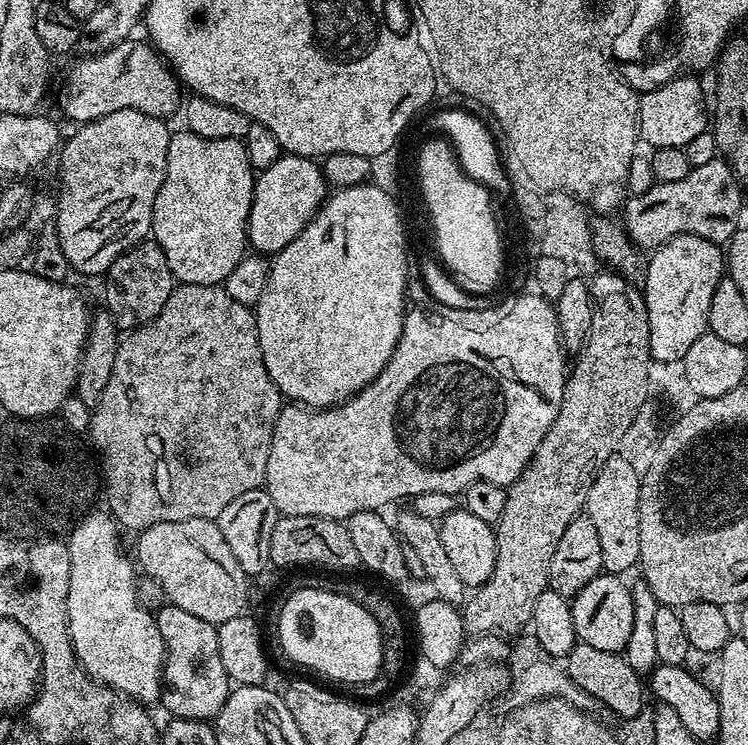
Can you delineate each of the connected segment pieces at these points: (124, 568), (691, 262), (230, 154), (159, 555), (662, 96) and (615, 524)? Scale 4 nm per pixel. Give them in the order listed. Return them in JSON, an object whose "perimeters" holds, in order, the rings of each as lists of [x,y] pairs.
{"perimeters":[[[[92,510],[84,517],[83,521],[71,529],[70,535],[67,537],[68,553],[70,554],[70,586],[68,587],[68,636],[72,640],[72,649],[76,652],[76,659],[80,661],[80,665],[84,667],[85,672],[92,677],[98,684],[105,684],[107,688],[113,688],[115,692],[119,692],[125,698],[140,701],[145,706],[155,705],[159,701],[162,691],[162,681],[164,678],[164,643],[162,642],[162,634],[158,634],[158,626],[156,625],[156,617],[150,611],[140,605],[140,600],[136,597],[136,572],[133,561],[124,557],[124,552],[120,549],[121,529],[118,527],[111,515],[104,510]]],[[[682,234],[670,238],[661,248],[655,249],[647,257],[646,271],[642,281],[642,291],[648,325],[650,326],[650,350],[652,359],[665,366],[683,361],[686,350],[698,342],[698,338],[708,331],[708,315],[710,314],[710,298],[714,298],[714,286],[726,276],[726,256],[721,245],[710,242],[706,238],[698,238],[694,234]]],[[[181,130],[181,132],[173,131],[171,133],[170,146],[166,150],[166,174],[158,194],[154,198],[150,236],[161,247],[162,252],[166,256],[166,262],[169,263],[169,268],[179,283],[197,284],[198,286],[206,286],[207,284],[223,285],[224,279],[230,274],[230,270],[234,270],[234,266],[238,266],[238,262],[246,255],[246,249],[249,247],[248,219],[250,218],[250,206],[252,205],[255,185],[256,176],[254,175],[250,158],[246,154],[246,146],[243,140],[235,140],[234,138],[202,138],[198,134],[187,130]]],[[[190,518],[186,522],[158,522],[139,533],[136,544],[137,565],[168,595],[167,603],[174,608],[186,610],[186,614],[194,614],[194,618],[202,618],[202,622],[210,622],[219,626],[222,622],[230,622],[230,618],[238,618],[248,608],[248,586],[250,577],[238,566],[238,558],[230,546],[226,546],[226,538],[222,538],[222,530],[216,520]]],[[[678,74],[670,82],[659,86],[652,86],[648,93],[640,96],[640,131],[639,139],[649,144],[649,149],[657,148],[682,148],[697,134],[702,134],[710,124],[710,112],[706,107],[704,109],[704,92],[700,89],[700,84],[695,80],[695,75]]],[[[621,454],[606,458],[602,470],[590,486],[586,514],[598,530],[598,543],[602,546],[602,569],[608,574],[625,574],[640,562],[641,532],[638,530],[638,498],[640,482],[630,462]]]]}

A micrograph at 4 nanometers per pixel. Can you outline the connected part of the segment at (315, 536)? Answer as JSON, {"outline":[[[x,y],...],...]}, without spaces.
{"outline":[[[280,516],[274,522],[274,534],[270,534],[270,561],[275,567],[287,570],[291,564],[308,570],[323,570],[328,574],[348,574],[351,568],[361,567],[358,550],[350,539],[347,527],[341,521],[314,518],[313,516]]]}

